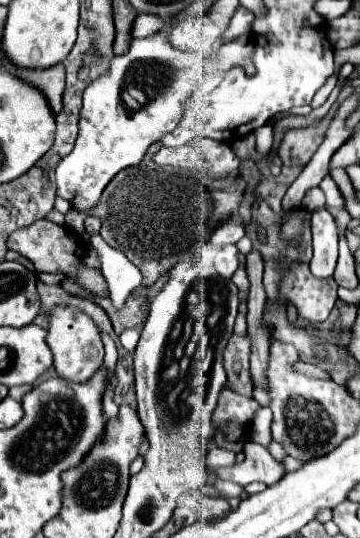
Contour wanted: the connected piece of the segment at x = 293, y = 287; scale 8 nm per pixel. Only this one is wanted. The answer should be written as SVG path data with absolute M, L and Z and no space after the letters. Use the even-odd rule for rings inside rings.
M292 265L284 275L282 291L296 305L298 315L310 321L326 321L336 303L336 281L314 277L308 265Z

